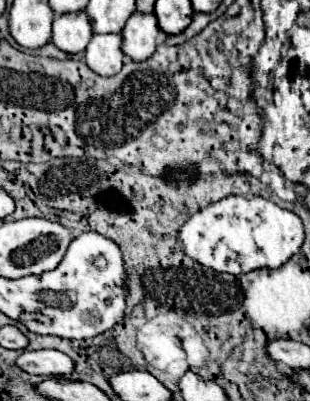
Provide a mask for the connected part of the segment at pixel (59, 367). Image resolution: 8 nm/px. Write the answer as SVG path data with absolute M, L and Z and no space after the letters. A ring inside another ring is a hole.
M42 349L42 351L24 351L18 357L18 367L22 367L30 375L46 375L46 377L58 377L58 375L70 375L74 371L72 359L56 349Z

